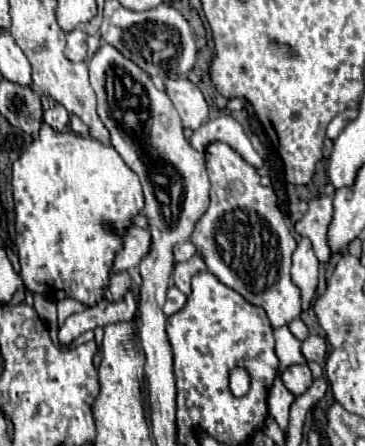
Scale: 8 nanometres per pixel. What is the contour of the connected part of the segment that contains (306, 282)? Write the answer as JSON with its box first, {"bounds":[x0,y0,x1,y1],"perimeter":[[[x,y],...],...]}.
{"bounds":[291,237,319,309],"perimeter":[[[303,237],[293,253],[293,267],[291,267],[291,279],[301,289],[303,309],[311,307],[317,289],[317,269],[319,269],[319,261],[313,253],[313,247],[309,245],[309,239]]]}

